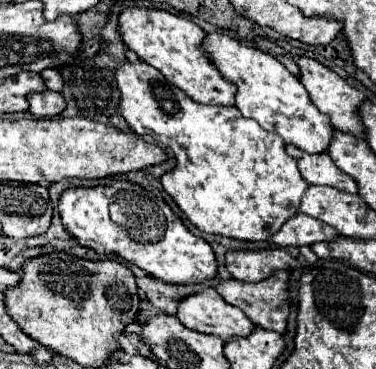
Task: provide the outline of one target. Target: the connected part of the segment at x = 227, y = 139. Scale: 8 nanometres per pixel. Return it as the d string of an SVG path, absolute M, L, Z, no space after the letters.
M136 61L136 63L122 63L116 73L114 73L114 79L116 79L116 85L120 89L120 103L118 103L118 111L120 115L126 119L126 123L130 125L132 131L136 131L138 135L150 135L156 143L168 147L174 157L176 157L176 165L172 171L164 173L162 175L162 185L164 185L164 191L174 199L174 203L182 209L182 213L200 229L200 231L206 231L206 233L216 233L216 235L222 235L222 237L232 237L232 239L240 239L240 241L266 241L272 233L276 233L282 223L290 217L294 217L298 213L298 207L300 207L300 199L302 195L306 193L308 189L308 183L302 179L298 167L296 167L296 159L286 155L284 151L284 141L276 135L276 133L270 133L270 131L264 131L256 121L252 119L246 119L242 117L242 113L238 113L238 107L222 107L222 105L216 105L216 107L208 107L208 105L202 105L202 103L196 103L192 97L188 97L182 89L174 87L172 83L168 83L162 73L158 73L158 69L146 65L144 61Z

